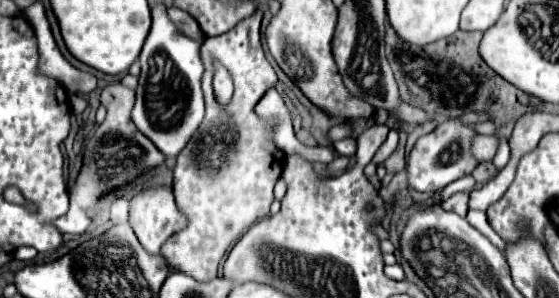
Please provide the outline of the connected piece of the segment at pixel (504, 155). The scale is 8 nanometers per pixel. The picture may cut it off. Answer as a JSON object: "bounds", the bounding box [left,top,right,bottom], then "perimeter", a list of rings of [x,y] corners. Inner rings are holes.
{"bounds":[492,137,510,169],"perimeter":[[[498,137],[498,139],[500,139],[500,145],[492,163],[496,165],[496,169],[502,169],[510,159],[510,147],[508,147],[508,137]]]}

